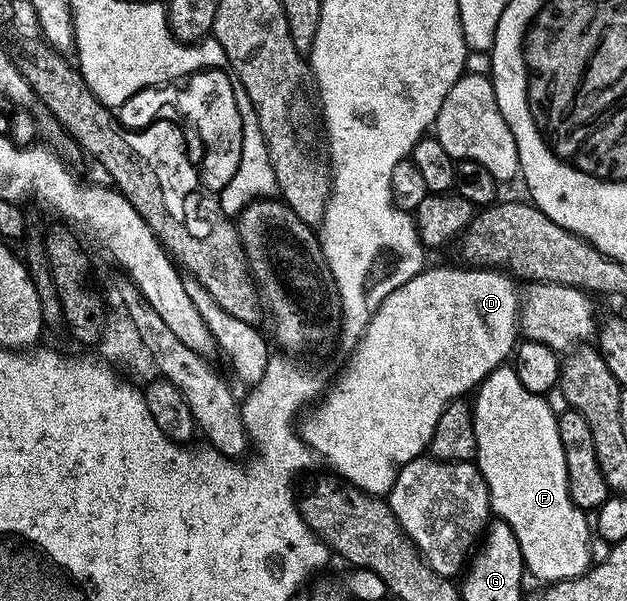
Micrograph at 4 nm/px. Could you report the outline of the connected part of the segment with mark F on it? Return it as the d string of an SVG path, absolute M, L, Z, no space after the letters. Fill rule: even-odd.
M502 366L495 369L489 377L481 384L477 385L475 395L472 399L473 398L471 415L473 418L473 429L475 430L475 440L477 442L475 463L477 469L483 474L483 478L489 487L489 506L492 515L496 517L496 519L505 520L507 526L511 526L511 530L515 530L515 538L519 538L519 548L523 550L523 558L525 559L528 575L532 577L532 579L534 576L537 580L545 580L541 582L574 580L577 576L586 575L591 567L592 561L592 550L590 548L591 527L588 524L586 513L573 501L569 493L569 486L567 484L567 458L563 458L563 442L559 442L559 426L557 425L558 413L551 410L551 406L548 405L544 395L527 390L527 386L523 386L523 382L519 382L517 369L513 366Z

